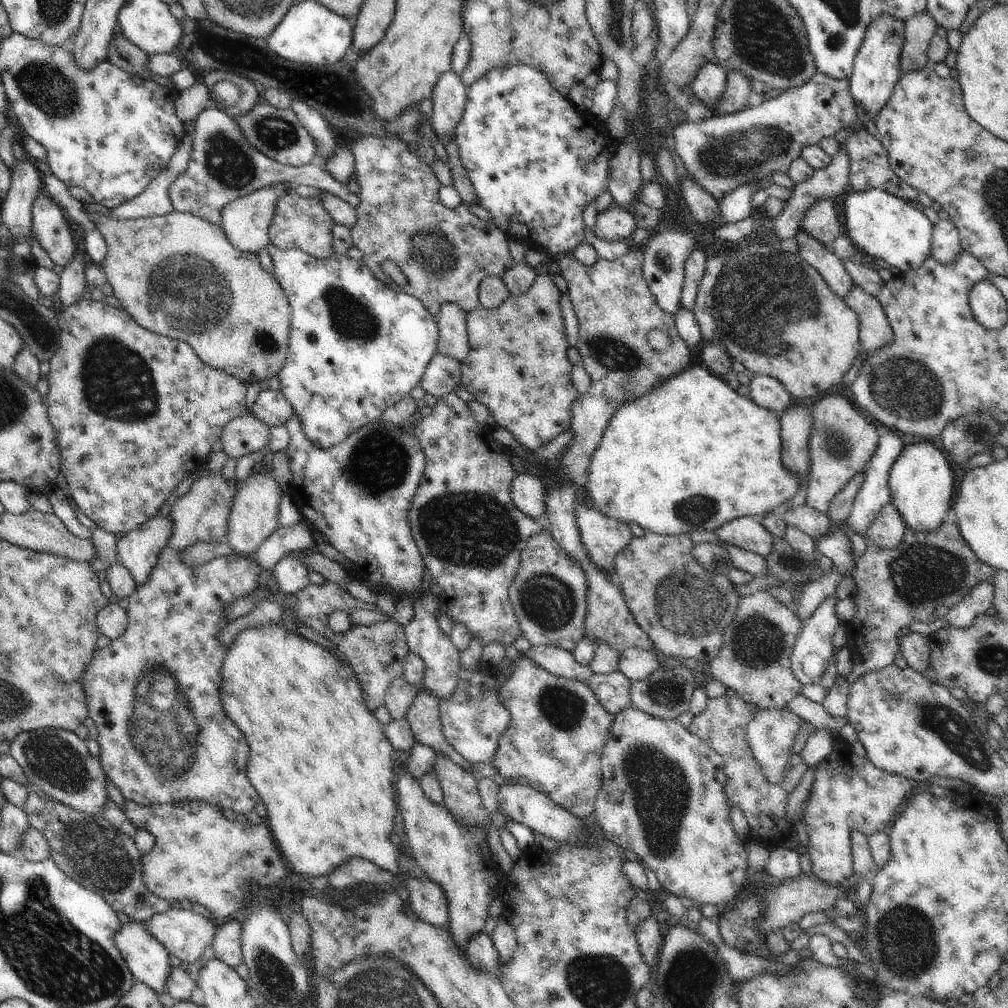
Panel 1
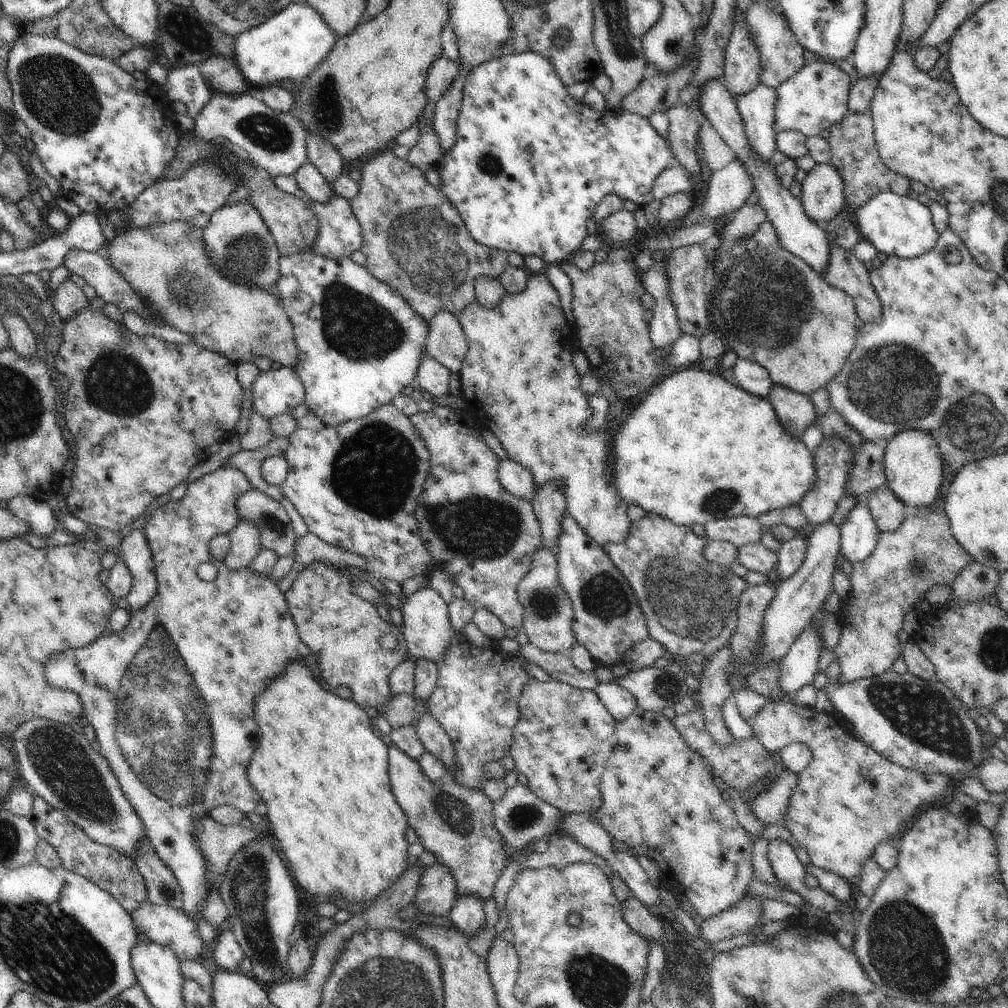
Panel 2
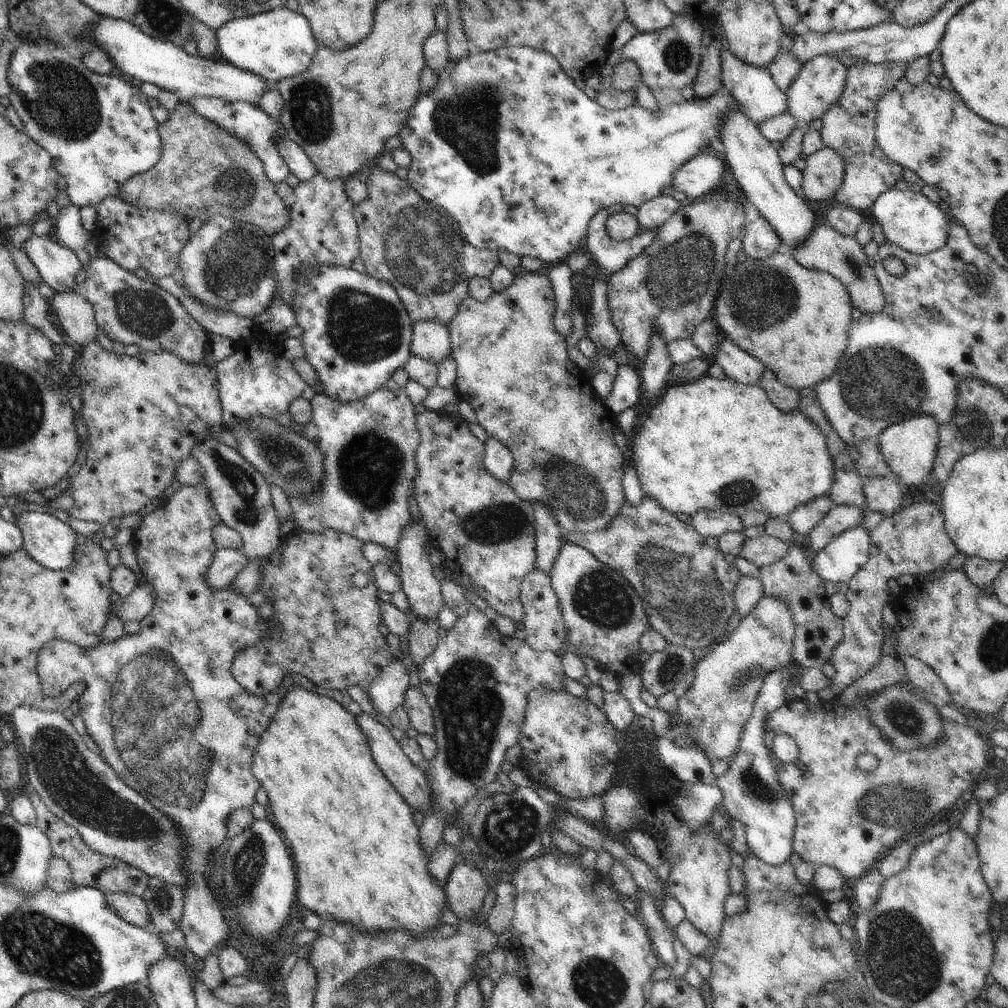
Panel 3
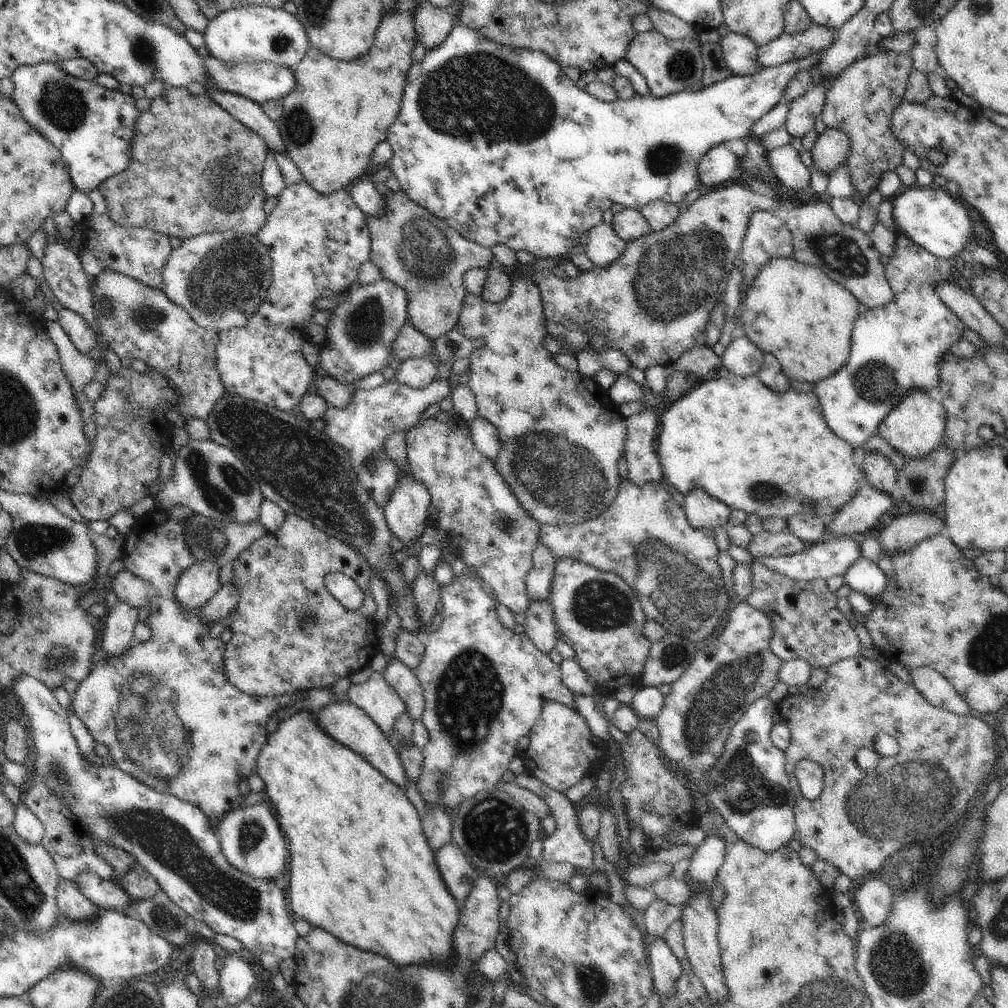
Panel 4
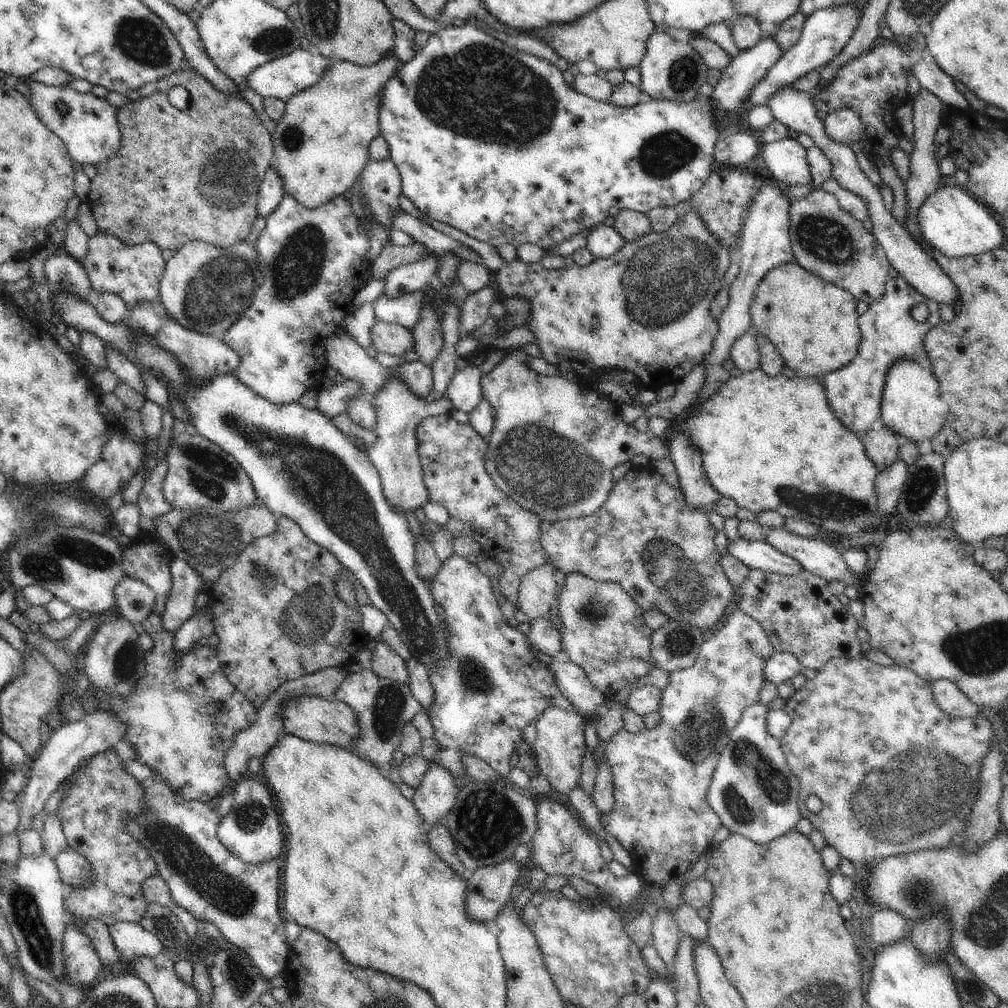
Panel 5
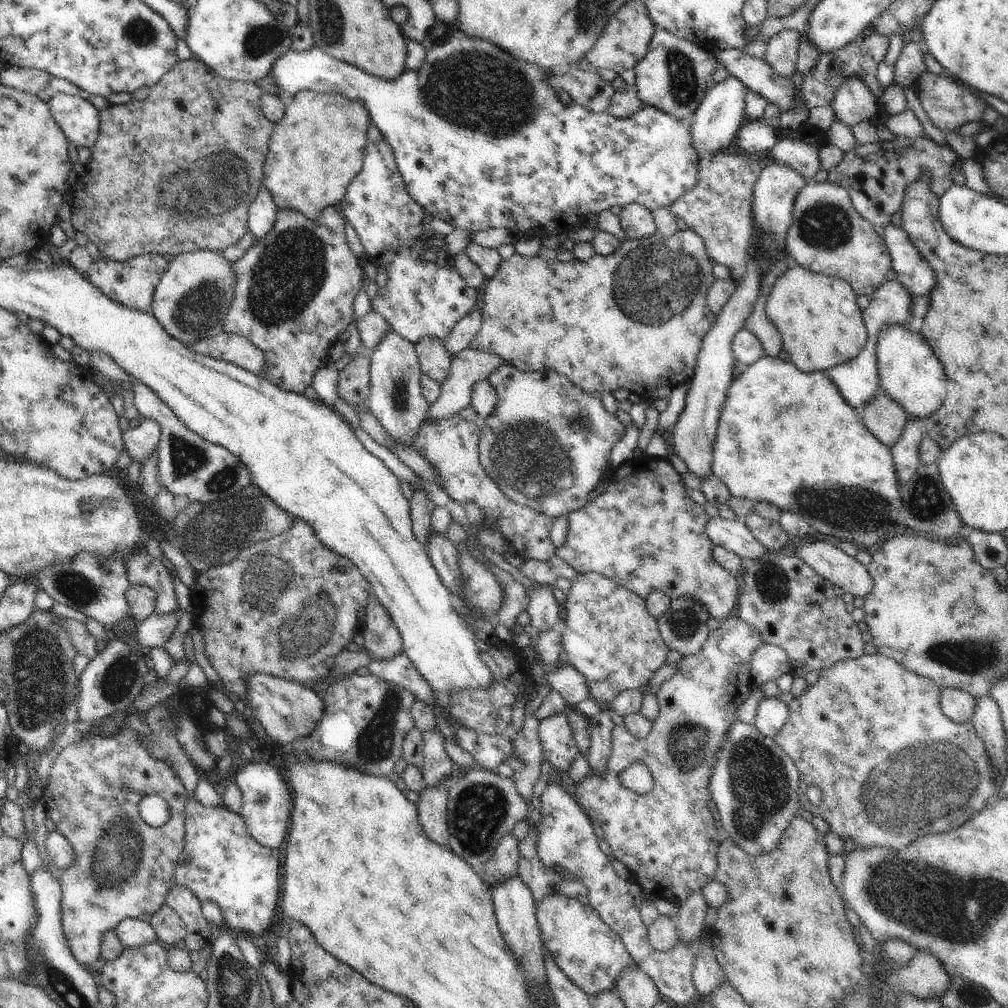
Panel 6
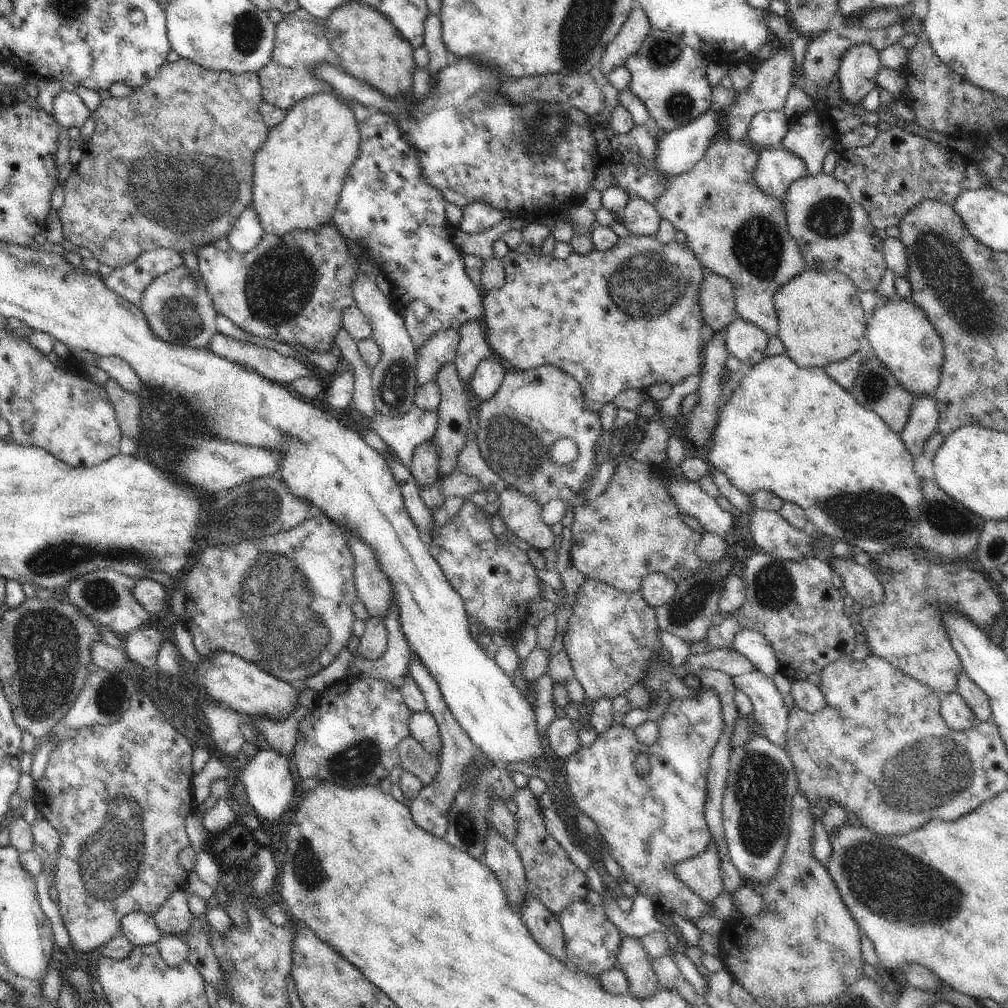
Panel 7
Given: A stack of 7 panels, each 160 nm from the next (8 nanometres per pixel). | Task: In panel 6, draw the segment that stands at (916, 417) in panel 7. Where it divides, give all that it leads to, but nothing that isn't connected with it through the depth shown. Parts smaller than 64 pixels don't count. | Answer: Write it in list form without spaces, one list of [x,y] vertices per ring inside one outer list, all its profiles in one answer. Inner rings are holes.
[[[922,420],[907,421],[900,440],[892,449],[894,468],[897,483],[901,489],[907,480],[921,467],[919,459],[919,444],[923,441],[924,433],[921,431]]]

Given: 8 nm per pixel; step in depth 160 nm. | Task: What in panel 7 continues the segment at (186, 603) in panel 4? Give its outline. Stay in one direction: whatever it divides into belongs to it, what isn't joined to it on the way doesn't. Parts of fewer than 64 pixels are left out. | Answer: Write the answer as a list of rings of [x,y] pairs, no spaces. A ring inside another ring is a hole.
[[[146,625],[130,634],[124,652],[143,667],[156,666],[158,653],[166,640],[166,633],[157,625]]]

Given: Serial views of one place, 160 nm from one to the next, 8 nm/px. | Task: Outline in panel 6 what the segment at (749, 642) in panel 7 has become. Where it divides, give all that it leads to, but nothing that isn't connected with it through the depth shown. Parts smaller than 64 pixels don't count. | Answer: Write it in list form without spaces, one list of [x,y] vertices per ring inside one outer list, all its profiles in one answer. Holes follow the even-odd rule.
[[[762,643],[752,655],[752,689],[770,680],[777,681],[790,669],[787,652],[781,646]]]

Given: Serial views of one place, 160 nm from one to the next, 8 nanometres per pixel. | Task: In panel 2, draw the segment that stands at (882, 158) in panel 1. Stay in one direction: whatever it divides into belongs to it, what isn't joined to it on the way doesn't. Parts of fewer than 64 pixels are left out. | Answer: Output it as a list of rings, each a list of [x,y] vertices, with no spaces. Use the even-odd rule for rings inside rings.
[[[858,79],[849,94],[846,116],[830,130],[829,142],[832,156],[830,163],[840,173],[845,192],[845,204],[852,210],[864,204],[870,197],[884,191],[899,195],[910,194],[910,181],[902,175],[892,172],[880,158],[875,139],[871,100],[880,79]]]

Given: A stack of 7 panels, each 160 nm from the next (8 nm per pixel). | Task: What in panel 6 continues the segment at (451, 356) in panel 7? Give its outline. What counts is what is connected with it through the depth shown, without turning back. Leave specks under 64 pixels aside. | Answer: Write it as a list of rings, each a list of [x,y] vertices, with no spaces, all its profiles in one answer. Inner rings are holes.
[[[480,301],[476,302],[473,309],[456,323],[452,332],[443,340],[450,356],[453,357],[458,354],[458,352],[468,347],[470,342],[473,342],[483,323],[482,311],[482,303]]]

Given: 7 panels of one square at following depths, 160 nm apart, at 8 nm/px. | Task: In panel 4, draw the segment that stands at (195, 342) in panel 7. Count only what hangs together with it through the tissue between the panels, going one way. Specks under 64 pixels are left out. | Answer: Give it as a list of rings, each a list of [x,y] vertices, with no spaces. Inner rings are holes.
[[[225,230],[222,232],[202,233],[198,236],[184,240],[184,242],[175,248],[168,257],[163,272],[163,282],[160,286],[168,295],[170,300],[173,300],[177,305],[180,305],[202,328],[206,330],[215,330],[218,334],[222,331],[230,331],[233,328],[245,326],[248,319],[260,308],[261,303],[265,301],[268,294],[272,278],[271,258],[264,243],[258,240],[256,235],[250,233],[241,233],[233,230]]]

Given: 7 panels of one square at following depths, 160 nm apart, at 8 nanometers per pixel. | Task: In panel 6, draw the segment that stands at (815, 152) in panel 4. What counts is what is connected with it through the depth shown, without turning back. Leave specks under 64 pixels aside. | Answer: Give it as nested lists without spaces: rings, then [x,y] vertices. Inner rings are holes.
[[[857,77],[846,79],[841,84],[831,107],[834,120],[851,129],[864,121],[873,121],[880,110],[869,87]]]

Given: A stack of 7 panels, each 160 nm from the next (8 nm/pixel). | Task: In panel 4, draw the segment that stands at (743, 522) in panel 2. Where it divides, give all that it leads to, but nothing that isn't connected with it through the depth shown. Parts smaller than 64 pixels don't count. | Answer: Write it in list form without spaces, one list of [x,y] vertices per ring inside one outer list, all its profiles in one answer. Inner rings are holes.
[[[694,487],[685,496],[683,508],[690,526],[696,530],[726,527],[731,511],[727,504],[712,498],[700,487]]]

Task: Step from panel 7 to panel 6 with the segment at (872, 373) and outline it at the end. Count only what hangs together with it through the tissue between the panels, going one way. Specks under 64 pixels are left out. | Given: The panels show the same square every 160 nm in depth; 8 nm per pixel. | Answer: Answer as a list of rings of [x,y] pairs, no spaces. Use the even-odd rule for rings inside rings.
[[[879,386],[871,403],[860,414],[863,425],[884,446],[893,449],[908,421],[904,409],[884,394]]]

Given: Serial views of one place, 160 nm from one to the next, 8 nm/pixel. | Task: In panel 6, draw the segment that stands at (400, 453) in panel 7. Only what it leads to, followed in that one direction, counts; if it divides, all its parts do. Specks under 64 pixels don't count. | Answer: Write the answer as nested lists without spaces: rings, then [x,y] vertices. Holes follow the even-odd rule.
[[[466,347],[453,356],[447,379],[442,382],[438,400],[430,407],[427,420],[458,415],[471,404],[476,383],[486,380],[499,366],[508,364],[498,354],[488,354]]]

